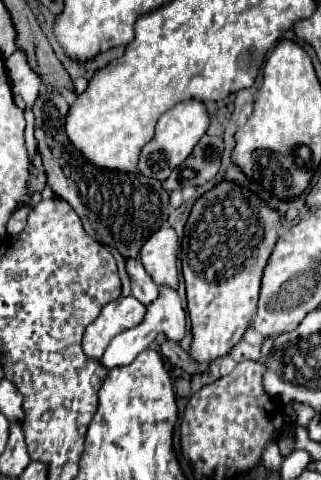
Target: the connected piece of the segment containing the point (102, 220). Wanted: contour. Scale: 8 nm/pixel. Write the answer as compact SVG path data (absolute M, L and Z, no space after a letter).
M39 92L39 100L33 106L35 114L35 138L43 154L43 166L53 192L71 204L83 222L85 232L103 246L115 248L123 260L139 258L141 246L147 238L161 228L169 216L169 194L161 182L145 178L139 172L119 172L95 168L83 158L83 154L71 144L65 132L65 118L69 104L59 94Z

